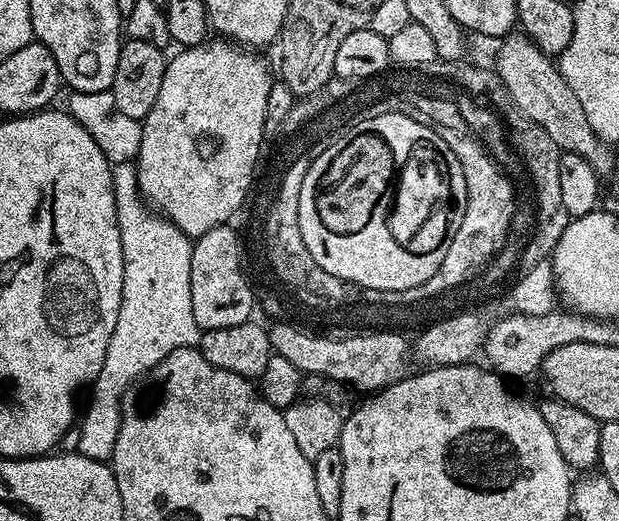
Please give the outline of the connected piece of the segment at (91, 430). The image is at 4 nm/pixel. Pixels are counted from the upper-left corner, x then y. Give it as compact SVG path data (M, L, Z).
M72 90L67 96L67 111L73 116L87 131L93 136L94 142L101 148L102 153L105 155L107 161L110 161L113 165L112 173L114 175L114 195L115 202L117 203L117 219L118 219L118 231L121 232L122 243L122 262L124 264L124 274L122 275L122 295L121 295L121 311L117 315L117 327L113 327L113 335L109 339L109 347L105 351L105 363L101 363L101 371L97 375L97 379L91 382L89 386L89 394L91 393L91 402L87 405L87 410L82 410L81 420L77 425L77 433L79 429L79 445L77 445L78 452L84 453L89 459L94 461L102 461L104 463L110 462L113 455L113 447L117 443L117 435L119 434L119 428L123 420L121 419L121 411L119 410L119 404L122 403L124 395L132 385L136 384L140 379L147 376L151 372L153 367L157 367L157 363L161 363L161 359L165 359L173 351L178 349L189 349L199 344L199 338L201 336L201 330L197 319L193 319L193 299L191 298L191 267L192 267L192 240L187 238L184 233L172 224L167 218L153 212L146 202L141 198L139 191L138 181L136 179L136 171L134 164L127 164L125 162L136 160L139 156L141 147L141 135L143 134L142 122L135 119L131 119L129 115L124 115L121 109L116 105L116 99L114 99L110 90L105 92L77 92Z

